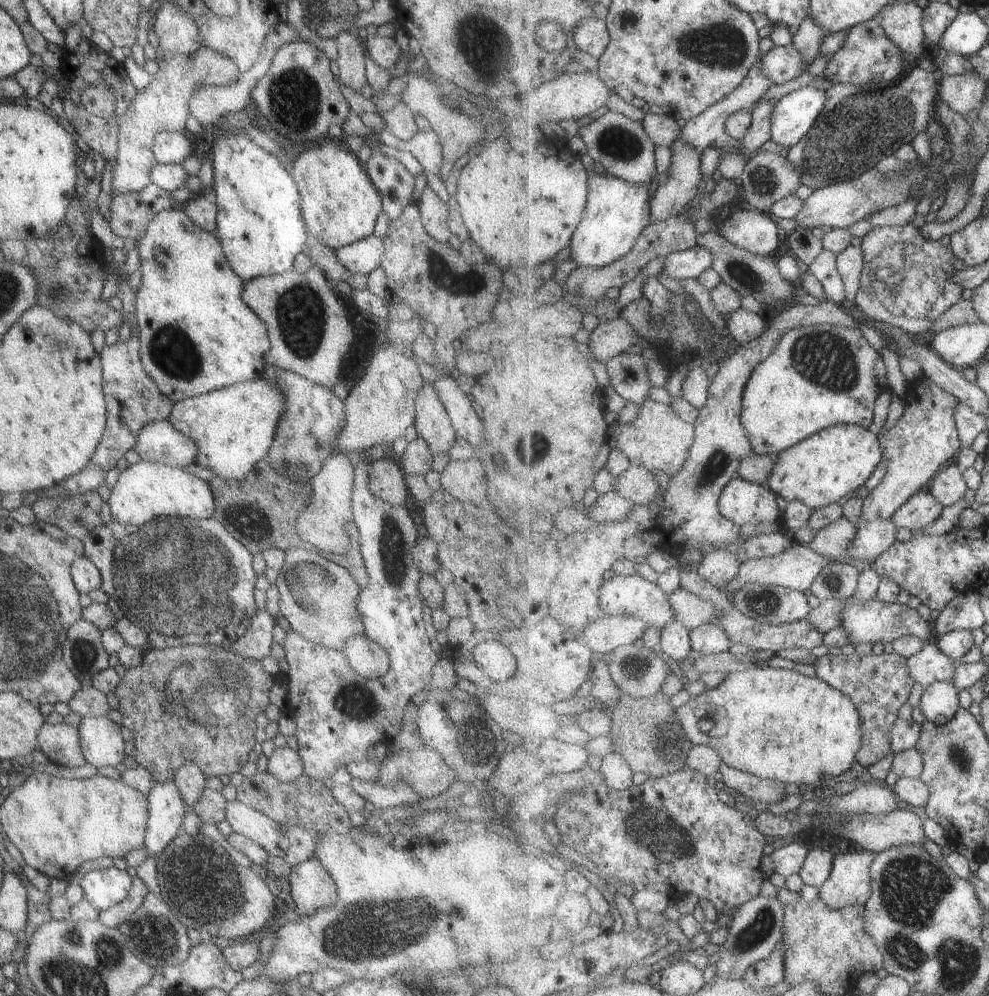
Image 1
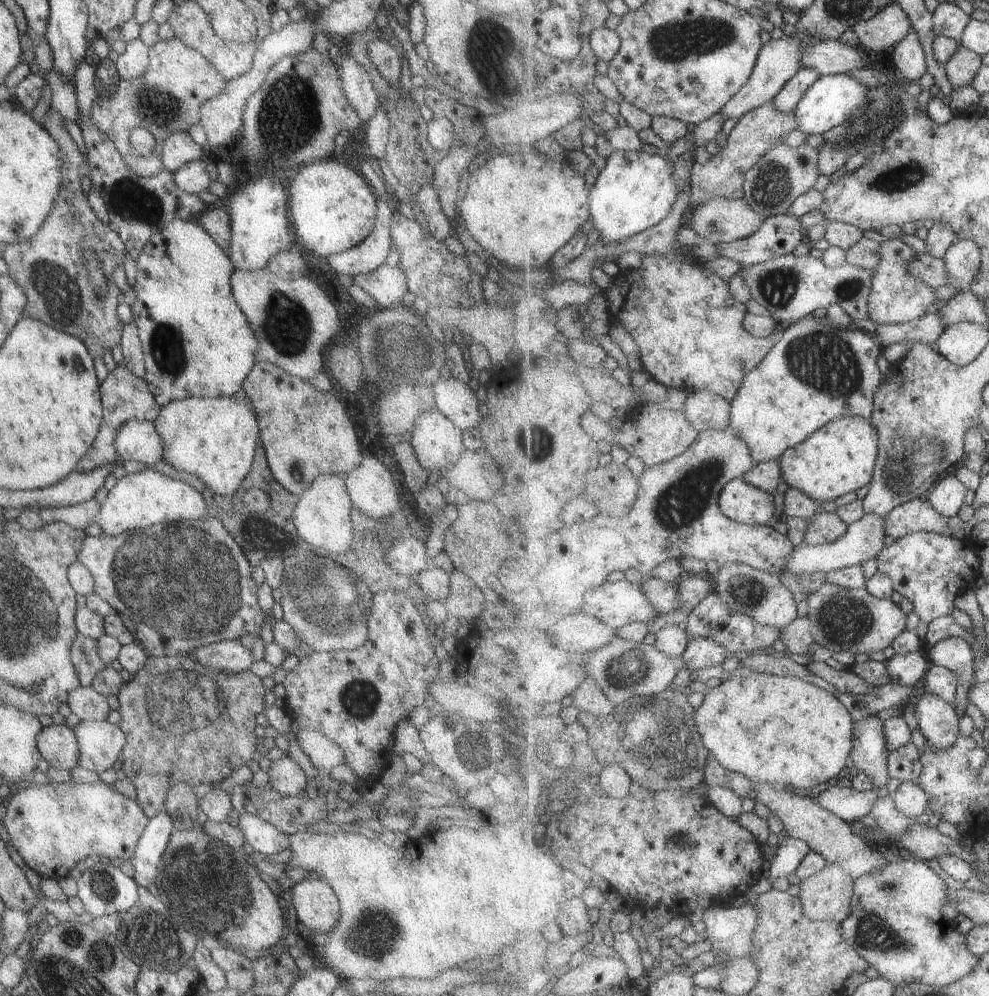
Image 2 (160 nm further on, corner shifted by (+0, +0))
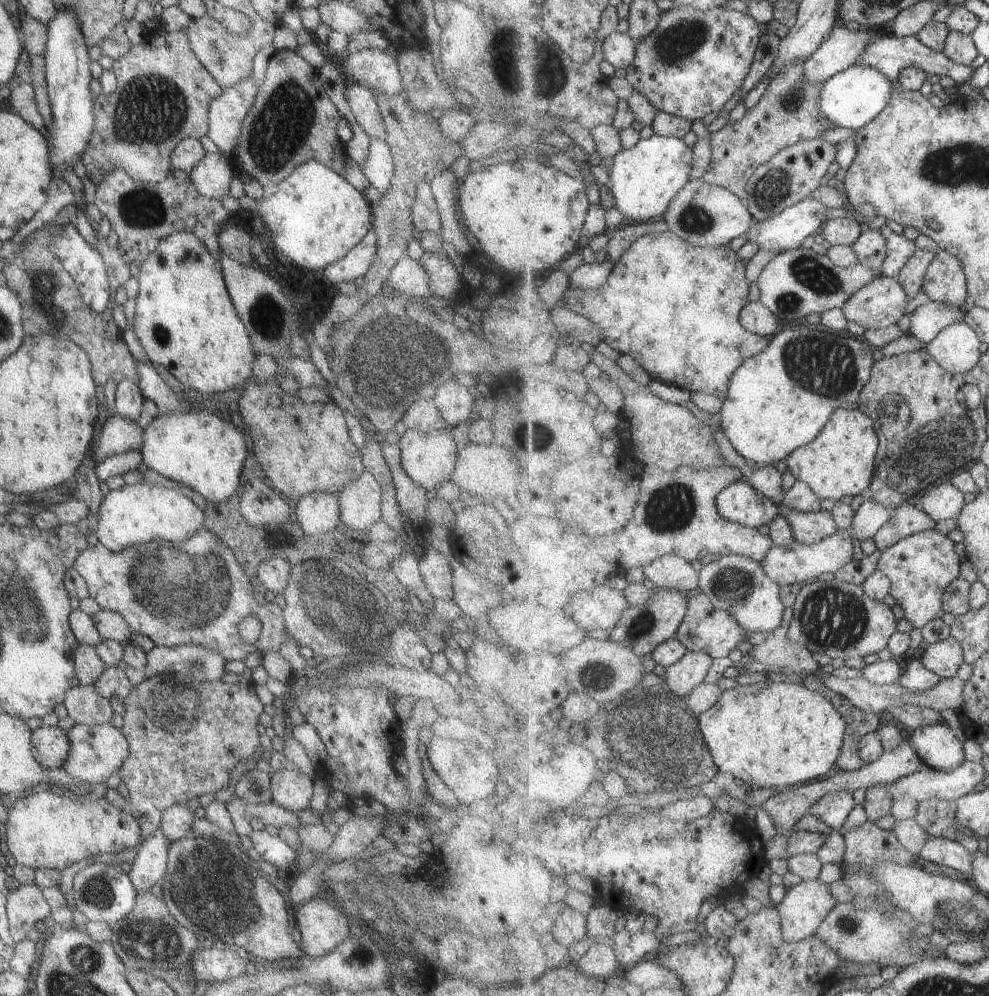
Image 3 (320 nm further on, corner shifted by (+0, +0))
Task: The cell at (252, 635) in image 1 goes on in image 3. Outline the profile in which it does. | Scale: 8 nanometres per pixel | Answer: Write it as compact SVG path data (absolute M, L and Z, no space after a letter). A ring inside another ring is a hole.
M155 645L146 654L143 676L177 674L179 679L215 681L225 672L225 660L209 648L194 645Z

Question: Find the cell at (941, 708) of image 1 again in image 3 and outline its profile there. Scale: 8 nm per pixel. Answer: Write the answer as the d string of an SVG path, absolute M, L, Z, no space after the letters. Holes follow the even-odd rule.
M945 720L910 731L910 742L931 769L951 773L965 762L963 742L953 734Z

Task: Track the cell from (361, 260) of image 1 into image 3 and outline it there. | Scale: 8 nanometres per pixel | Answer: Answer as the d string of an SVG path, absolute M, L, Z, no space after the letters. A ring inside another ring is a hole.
M370 227L369 232L356 246L353 246L352 250L321 270L323 278L335 286L341 282L353 283L353 280L365 274L373 263L376 246L377 236L375 236L375 230Z

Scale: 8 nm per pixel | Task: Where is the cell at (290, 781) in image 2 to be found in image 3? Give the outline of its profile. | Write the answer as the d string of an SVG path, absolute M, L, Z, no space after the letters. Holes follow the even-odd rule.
M289 766L269 773L271 805L295 813L308 807L312 796L312 779Z

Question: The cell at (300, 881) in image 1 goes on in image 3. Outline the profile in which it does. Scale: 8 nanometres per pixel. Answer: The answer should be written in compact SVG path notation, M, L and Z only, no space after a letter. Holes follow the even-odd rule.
M328 891L325 898L309 898L295 905L295 926L301 934L298 949L305 958L323 956L348 938L346 916L331 902L336 900Z

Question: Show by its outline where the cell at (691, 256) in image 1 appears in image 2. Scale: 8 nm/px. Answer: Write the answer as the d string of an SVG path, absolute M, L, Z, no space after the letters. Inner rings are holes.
M785 213L765 219L763 228L757 234L739 241L717 244L715 248L717 248L718 257L725 256L739 262L742 266L750 266L762 264L773 258L779 259L779 256L785 256L785 254L792 254L797 246L805 242L807 242L807 234L799 217Z

